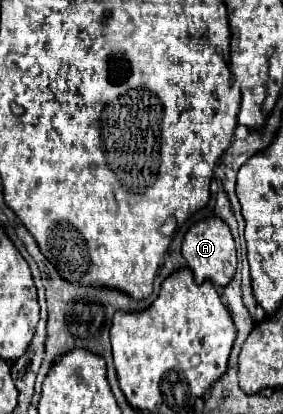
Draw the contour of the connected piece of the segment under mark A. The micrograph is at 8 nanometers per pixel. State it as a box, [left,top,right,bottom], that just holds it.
[182,217,236,287]

